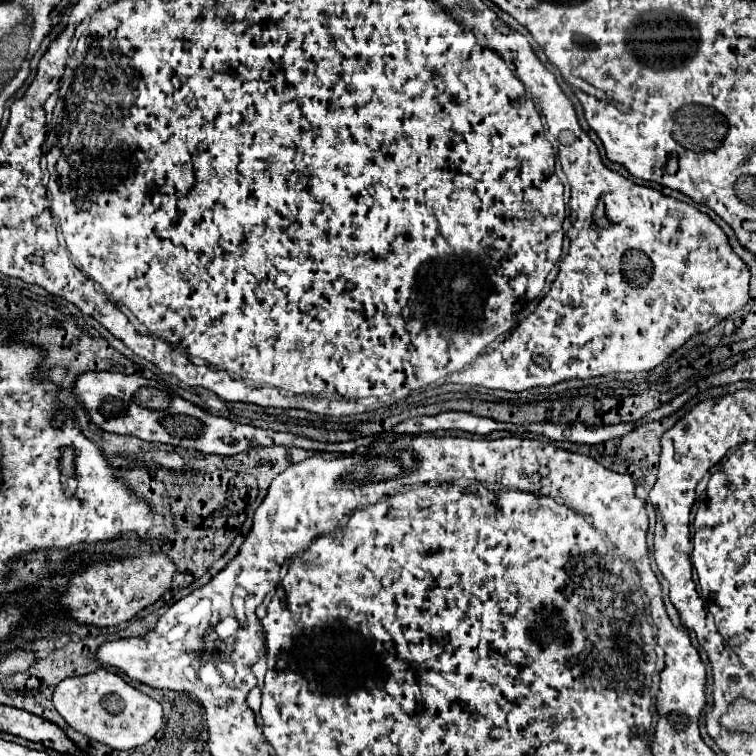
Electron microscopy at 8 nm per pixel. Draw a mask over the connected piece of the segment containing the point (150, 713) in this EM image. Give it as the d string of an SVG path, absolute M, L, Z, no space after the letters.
M107 669L63 679L53 693L53 703L69 727L117 751L147 743L163 727L161 705Z

